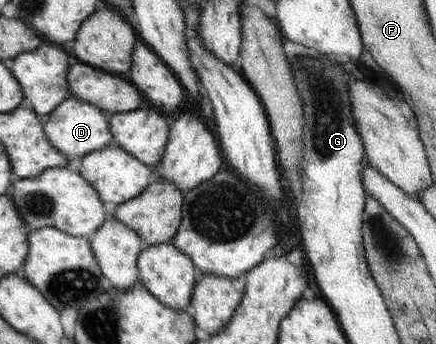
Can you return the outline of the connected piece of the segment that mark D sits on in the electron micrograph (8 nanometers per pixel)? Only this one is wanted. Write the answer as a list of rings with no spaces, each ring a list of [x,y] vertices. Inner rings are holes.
[[[71,96],[60,103],[59,108],[53,114],[45,117],[43,123],[52,148],[56,148],[56,151],[72,160],[77,157],[83,158],[87,154],[103,150],[113,144],[115,136],[112,134],[109,119],[110,115],[103,109],[93,107],[88,102]]]

